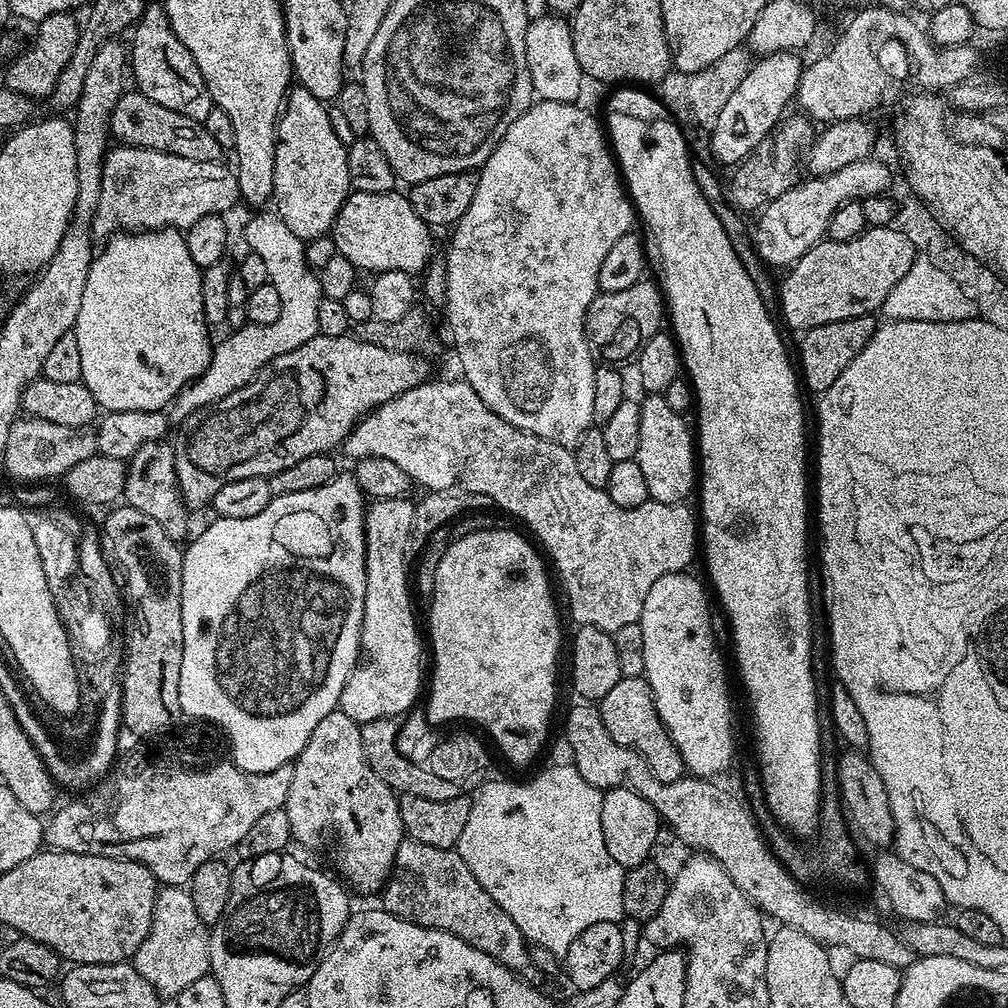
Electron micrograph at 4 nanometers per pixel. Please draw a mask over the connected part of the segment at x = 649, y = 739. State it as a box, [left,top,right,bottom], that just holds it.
[598,676,685,782]

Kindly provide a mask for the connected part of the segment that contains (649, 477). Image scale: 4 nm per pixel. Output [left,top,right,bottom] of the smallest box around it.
[636,395,698,504]

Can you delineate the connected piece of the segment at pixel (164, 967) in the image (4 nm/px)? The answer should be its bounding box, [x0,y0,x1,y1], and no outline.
[134,886,209,998]

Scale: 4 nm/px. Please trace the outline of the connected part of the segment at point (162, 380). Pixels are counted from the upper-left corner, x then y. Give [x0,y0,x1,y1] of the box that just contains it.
[75,228,213,413]

